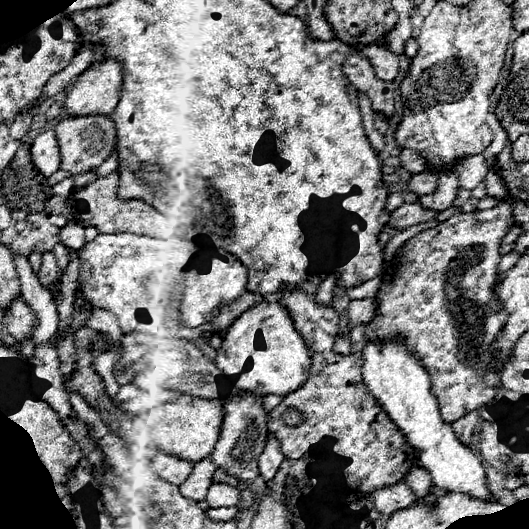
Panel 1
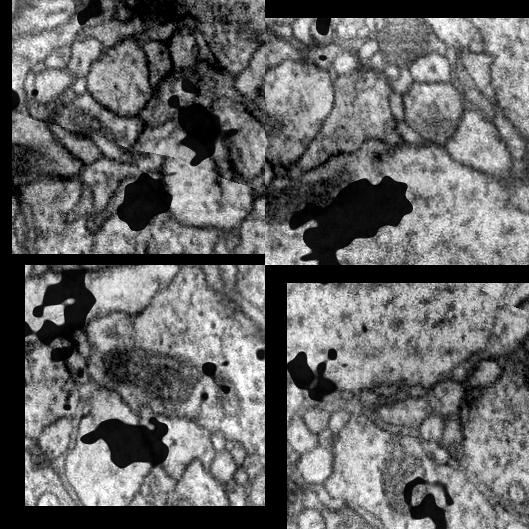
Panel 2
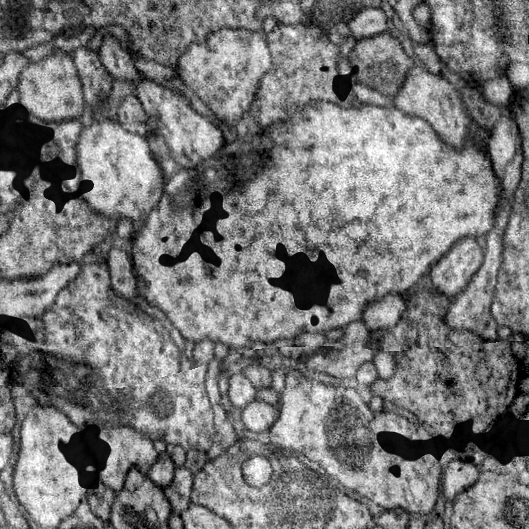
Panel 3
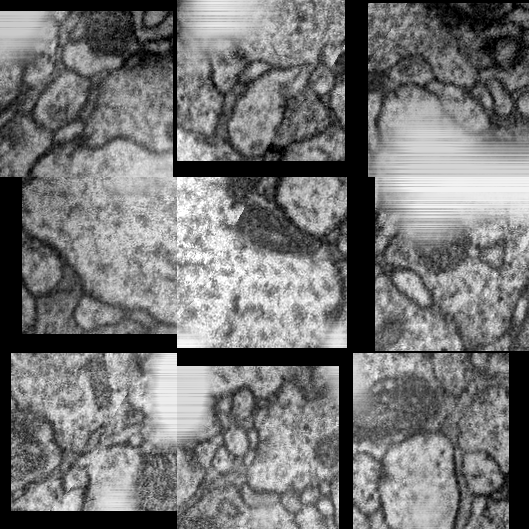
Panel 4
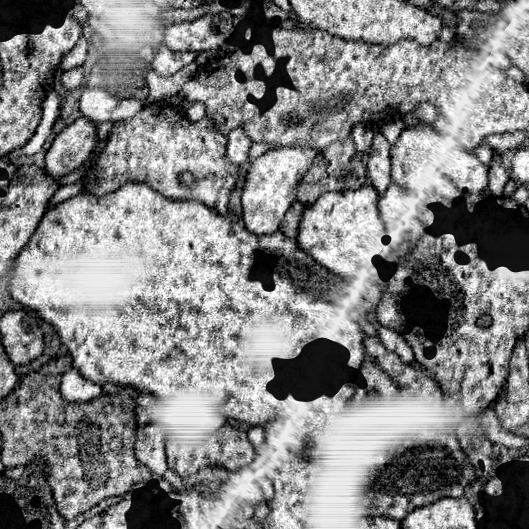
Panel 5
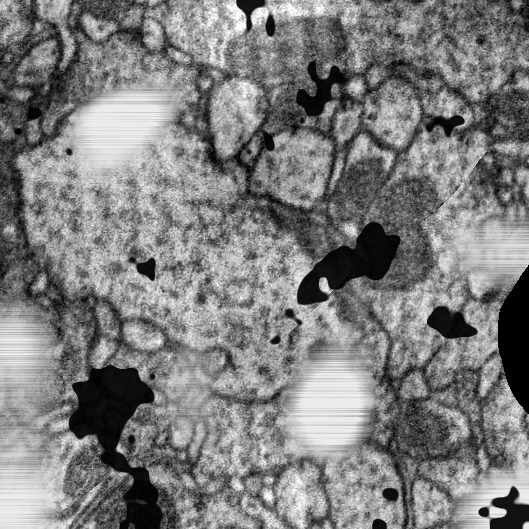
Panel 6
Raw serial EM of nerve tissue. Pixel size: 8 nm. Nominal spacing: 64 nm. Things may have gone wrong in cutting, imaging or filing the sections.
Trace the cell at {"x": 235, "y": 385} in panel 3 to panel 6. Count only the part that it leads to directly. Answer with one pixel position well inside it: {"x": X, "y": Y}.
{"x": 180, "y": 433}

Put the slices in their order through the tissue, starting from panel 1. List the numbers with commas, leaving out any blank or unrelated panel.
1, 2, 3, 4, 5, 6

